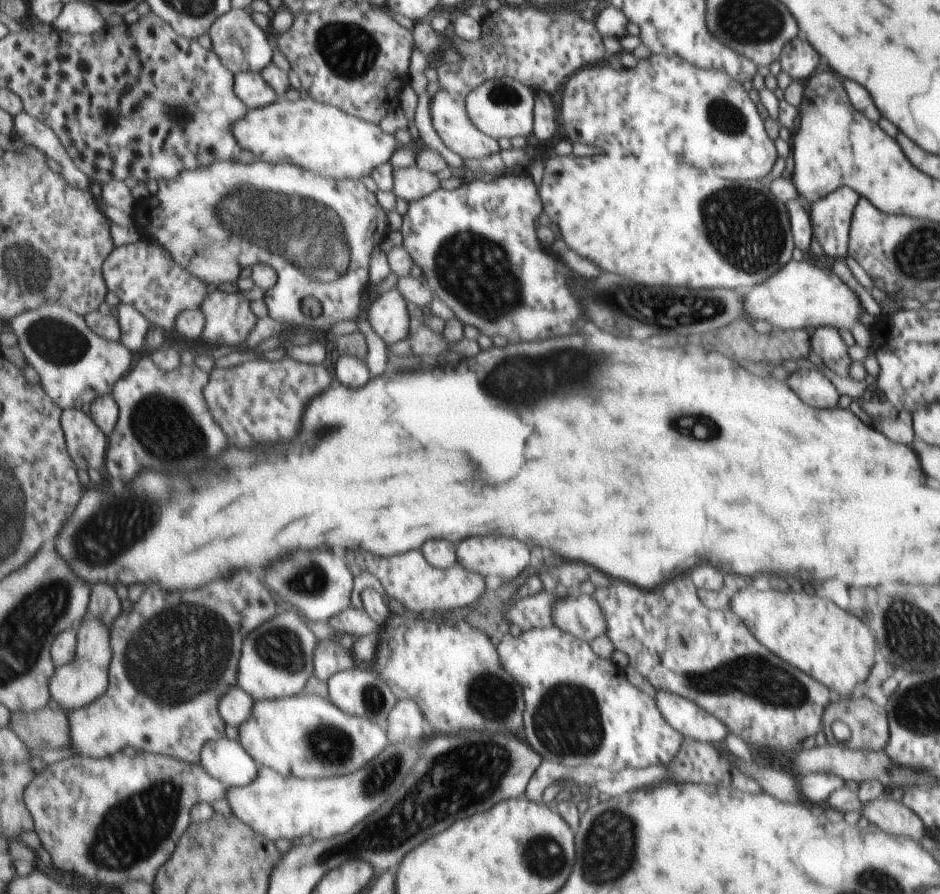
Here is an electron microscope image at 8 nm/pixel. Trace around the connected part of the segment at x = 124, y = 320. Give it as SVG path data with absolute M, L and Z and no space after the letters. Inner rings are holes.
M120 302L114 312L122 328L122 338L132 352L141 350L146 344L146 334L150 329L147 317L135 305Z

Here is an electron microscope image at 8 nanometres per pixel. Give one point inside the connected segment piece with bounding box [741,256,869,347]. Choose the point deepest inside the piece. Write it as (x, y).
(799, 295)

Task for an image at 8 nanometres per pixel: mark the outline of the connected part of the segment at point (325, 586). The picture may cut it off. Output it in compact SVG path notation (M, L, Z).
M297 552L293 558L273 564L271 576L267 572L271 586L277 594L307 619L317 622L329 622L335 615L351 607L353 594L353 574L345 566L341 556L333 552Z

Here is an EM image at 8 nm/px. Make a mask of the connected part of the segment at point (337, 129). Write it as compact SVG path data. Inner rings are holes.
M310 96L300 98L298 101L279 98L269 106L250 109L242 119L238 120L238 123L234 124L232 133L239 148L252 153L252 160L263 161L272 165L287 162L338 181L370 176L371 171L377 170L382 164L389 163L395 154L395 150L400 147L395 136L383 132L379 125L361 120L358 116L346 113L335 105L314 101Z

